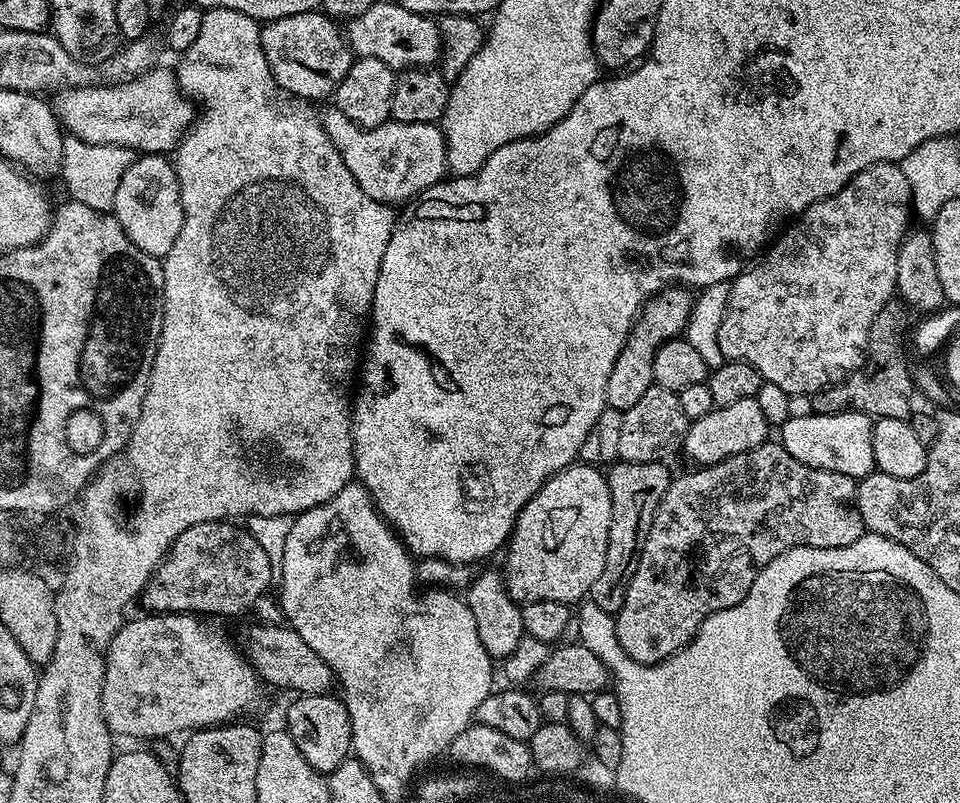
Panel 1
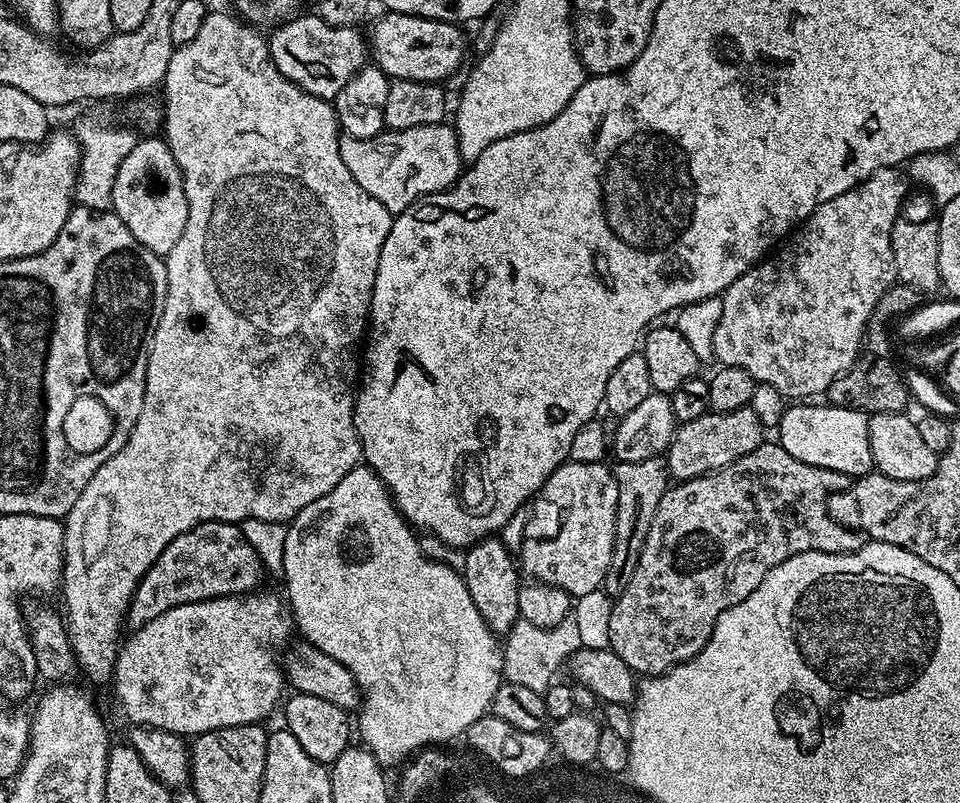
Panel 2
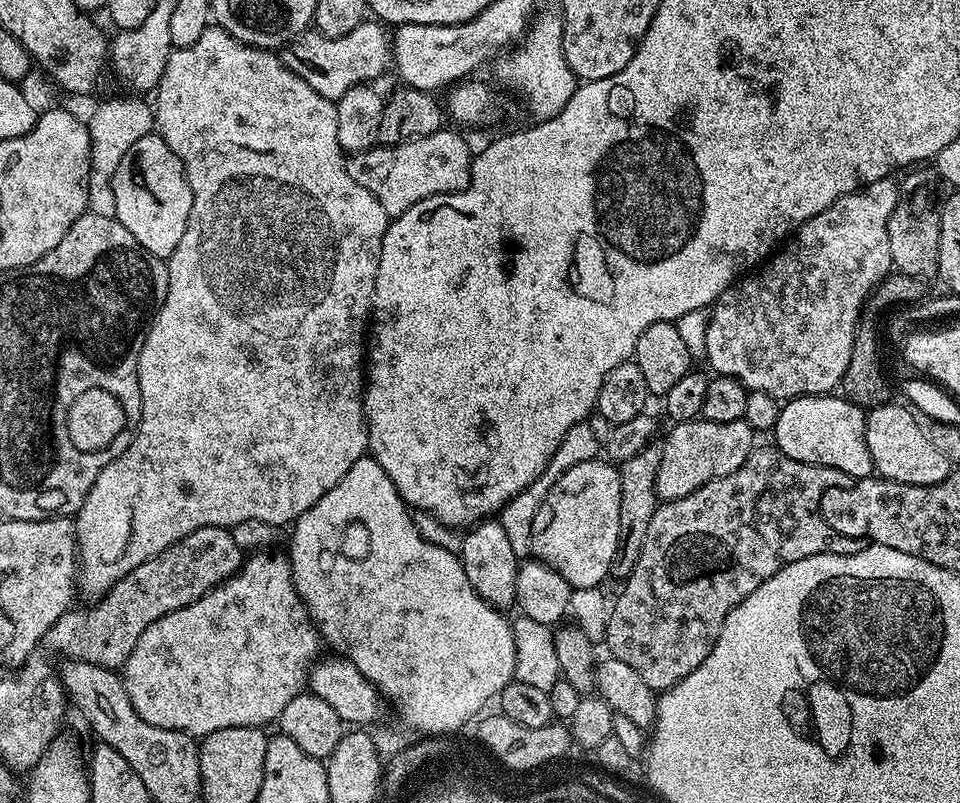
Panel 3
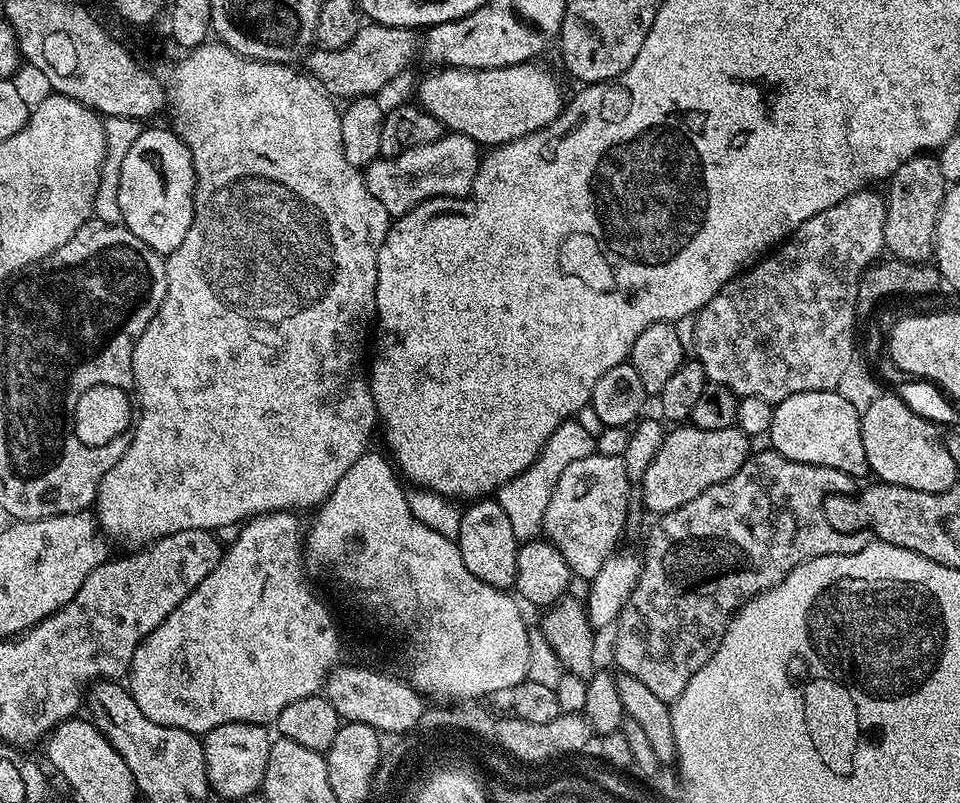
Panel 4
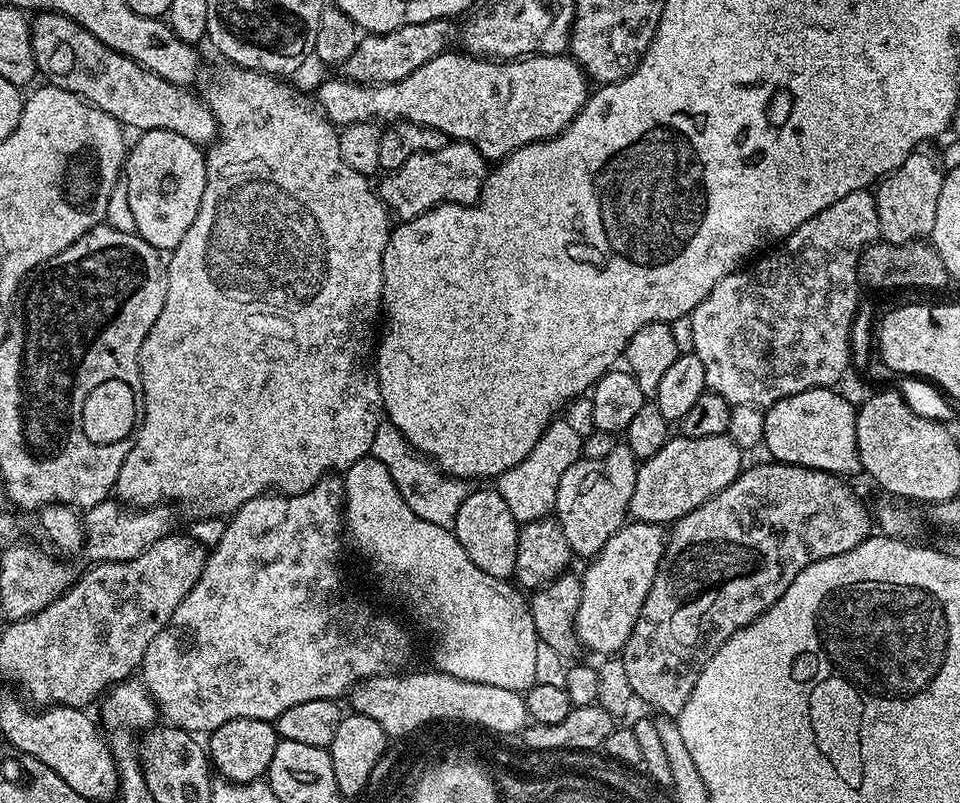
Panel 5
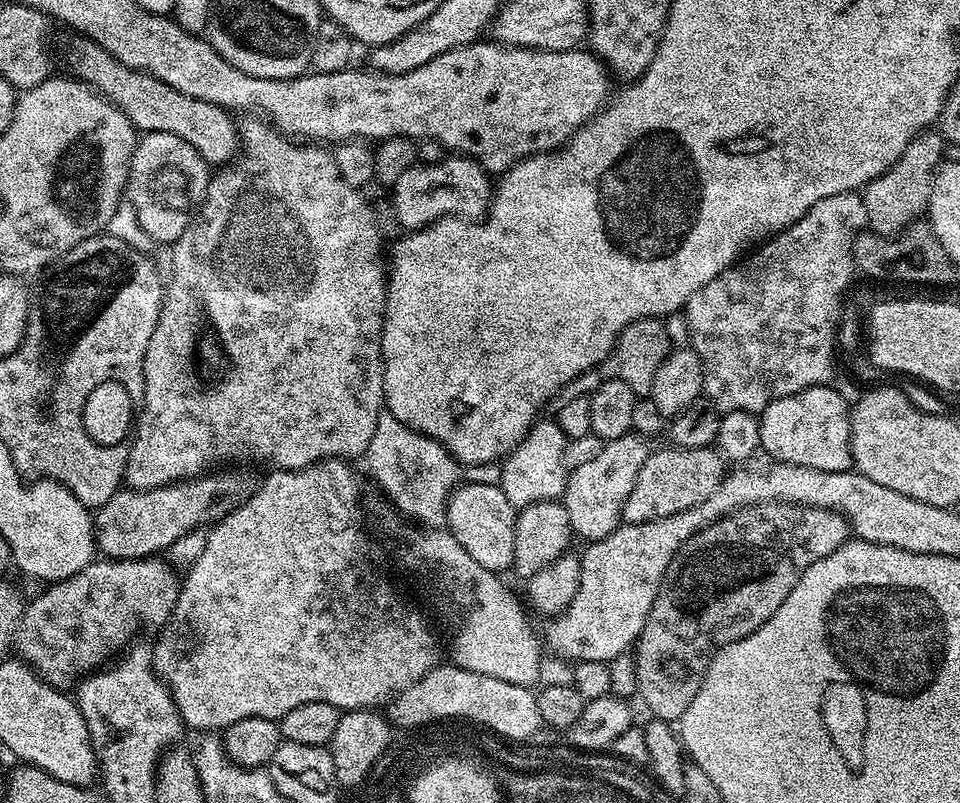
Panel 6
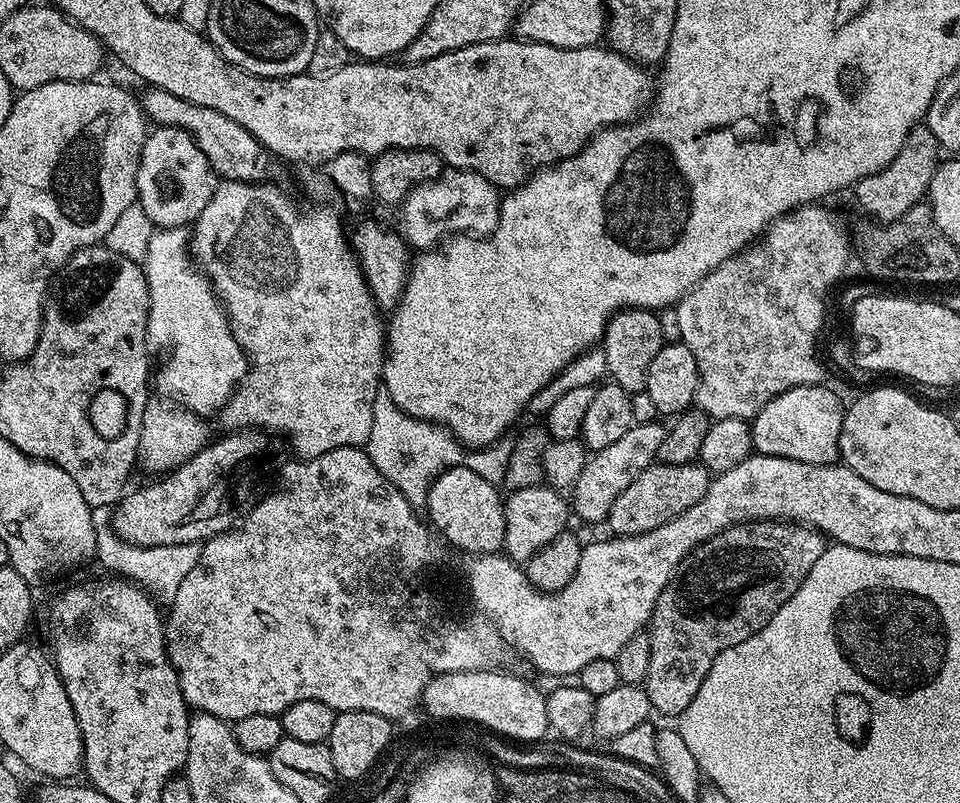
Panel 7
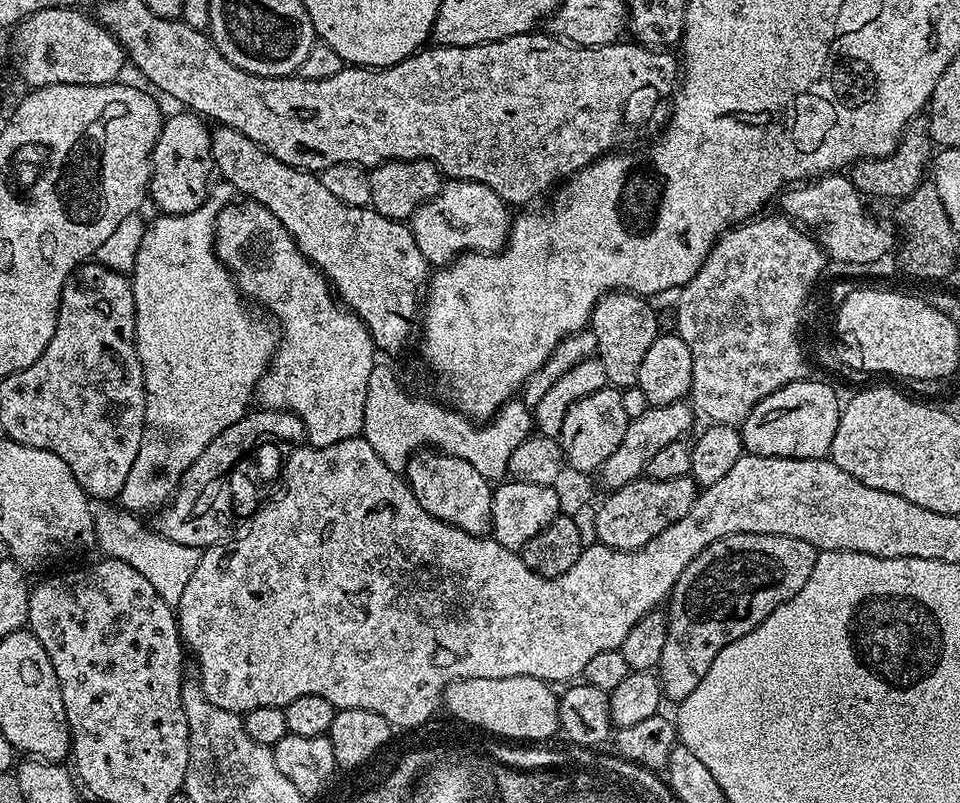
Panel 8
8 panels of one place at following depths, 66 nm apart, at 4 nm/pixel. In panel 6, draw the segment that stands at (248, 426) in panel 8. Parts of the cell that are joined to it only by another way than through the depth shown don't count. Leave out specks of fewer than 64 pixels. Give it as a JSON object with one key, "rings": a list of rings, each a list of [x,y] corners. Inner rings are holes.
{"rings":[[[208,470],[199,476],[193,476],[187,482],[167,484],[161,488],[151,488],[141,492],[127,486],[121,487],[120,491],[115,492],[101,508],[95,509],[94,531],[96,533],[97,549],[105,557],[113,560],[143,560],[146,556],[156,556],[160,554],[160,551],[163,553],[168,550],[183,535],[215,524],[227,512],[232,512],[244,501],[240,492],[245,473],[240,470],[237,472],[220,471],[224,470]]]}

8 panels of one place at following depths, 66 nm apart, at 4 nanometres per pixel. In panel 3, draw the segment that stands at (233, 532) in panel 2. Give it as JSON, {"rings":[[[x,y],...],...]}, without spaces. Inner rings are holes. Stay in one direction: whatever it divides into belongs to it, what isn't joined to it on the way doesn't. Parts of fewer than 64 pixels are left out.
{"rings":[[[202,526],[154,558],[142,562],[142,566],[134,566],[134,570],[114,582],[110,591],[93,603],[96,604],[93,608],[69,608],[54,622],[43,643],[69,660],[81,660],[97,669],[123,669],[130,658],[130,650],[138,646],[138,638],[142,638],[146,626],[158,622],[167,612],[178,610],[176,604],[183,608],[190,606],[190,602],[223,584],[236,574],[245,559],[245,549],[234,542],[229,529]]]}

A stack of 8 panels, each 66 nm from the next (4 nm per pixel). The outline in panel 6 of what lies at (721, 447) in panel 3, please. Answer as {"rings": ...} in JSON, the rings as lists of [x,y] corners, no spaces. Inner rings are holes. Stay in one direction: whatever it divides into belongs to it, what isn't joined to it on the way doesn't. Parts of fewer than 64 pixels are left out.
{"rings":[[[667,446],[649,451],[646,462],[642,462],[642,470],[638,470],[638,478],[634,482],[634,490],[630,490],[630,498],[626,498],[622,520],[625,524],[641,524],[654,522],[658,518],[670,518],[670,514],[682,514],[682,510],[690,510],[690,506],[698,506],[698,502],[706,502],[714,490],[724,481],[726,461],[715,447],[677,448]]]}

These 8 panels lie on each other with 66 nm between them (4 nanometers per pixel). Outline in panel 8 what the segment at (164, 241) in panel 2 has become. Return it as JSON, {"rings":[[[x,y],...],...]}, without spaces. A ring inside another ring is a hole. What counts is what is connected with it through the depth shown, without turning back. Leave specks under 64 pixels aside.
{"rings":[[[191,110],[176,111],[180,112],[169,115],[160,128],[152,151],[152,177],[148,183],[151,203],[156,203],[165,216],[190,214],[198,210],[198,206],[202,206],[210,195],[208,175],[214,172],[209,125]]]}

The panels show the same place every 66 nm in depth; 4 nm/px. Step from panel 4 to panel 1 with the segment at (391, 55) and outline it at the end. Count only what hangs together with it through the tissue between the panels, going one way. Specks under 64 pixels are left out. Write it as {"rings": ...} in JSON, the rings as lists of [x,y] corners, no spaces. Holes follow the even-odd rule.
{"rings":[[[323,11],[294,14],[290,18],[267,21],[260,29],[260,41],[262,50],[266,54],[266,62],[276,79],[276,87],[287,93],[289,97],[299,98],[301,101],[320,100],[323,96],[331,97],[342,82],[342,78],[346,78],[354,59],[354,53],[348,47],[341,25],[331,16],[325,16]]]}

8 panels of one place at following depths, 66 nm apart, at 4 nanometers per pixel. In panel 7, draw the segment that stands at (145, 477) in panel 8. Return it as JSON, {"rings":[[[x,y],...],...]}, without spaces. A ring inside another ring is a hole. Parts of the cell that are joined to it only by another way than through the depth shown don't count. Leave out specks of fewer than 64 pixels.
{"rings":[[[161,228],[153,231],[150,238],[150,247],[146,250],[146,258],[142,262],[144,277],[148,283],[148,342],[149,345],[156,346],[156,343],[169,344],[172,349],[168,352],[168,357],[164,360],[164,365],[154,372],[154,388],[156,388],[161,397],[165,401],[171,402],[181,408],[187,408],[189,412],[193,412],[196,416],[212,418],[219,413],[220,409],[226,406],[226,402],[236,391],[236,385],[244,380],[245,374],[248,373],[248,357],[245,356],[242,346],[238,346],[238,342],[234,338],[232,328],[228,325],[228,315],[224,313],[224,305],[221,304],[219,296],[212,290],[212,283],[208,277],[196,267],[190,255],[190,232],[188,228]]]}

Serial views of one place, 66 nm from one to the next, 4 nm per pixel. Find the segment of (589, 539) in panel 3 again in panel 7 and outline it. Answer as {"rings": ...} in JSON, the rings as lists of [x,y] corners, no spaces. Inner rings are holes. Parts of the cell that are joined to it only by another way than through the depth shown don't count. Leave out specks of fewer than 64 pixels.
{"rings":[[[660,422],[633,423],[632,428],[626,430],[622,438],[618,438],[618,442],[591,453],[584,464],[582,474],[578,474],[575,485],[571,489],[571,492],[573,491],[572,496],[570,495],[571,511],[575,515],[577,512],[585,525],[596,526],[599,520],[600,523],[607,521],[610,506],[614,506],[618,494],[622,494],[622,490],[626,490],[626,486],[630,486],[630,482],[634,482],[634,478],[642,474],[642,470],[657,463],[658,446],[662,446],[665,431],[665,425],[660,425]]]}

